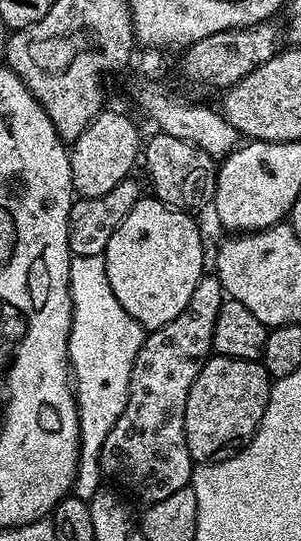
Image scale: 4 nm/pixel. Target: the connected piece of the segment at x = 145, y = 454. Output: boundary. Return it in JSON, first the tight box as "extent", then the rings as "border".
{"extent":[101,273,226,503],"border":[[[206,273],[195,284],[187,308],[175,320],[148,331],[141,354],[135,356],[127,408],[115,420],[115,428],[107,432],[107,440],[103,440],[101,469],[106,479],[114,478],[122,491],[130,490],[135,497],[142,498],[142,503],[167,500],[167,496],[190,485],[195,463],[185,439],[187,396],[195,376],[199,376],[203,364],[213,354],[215,320],[226,297],[216,273]]]}

